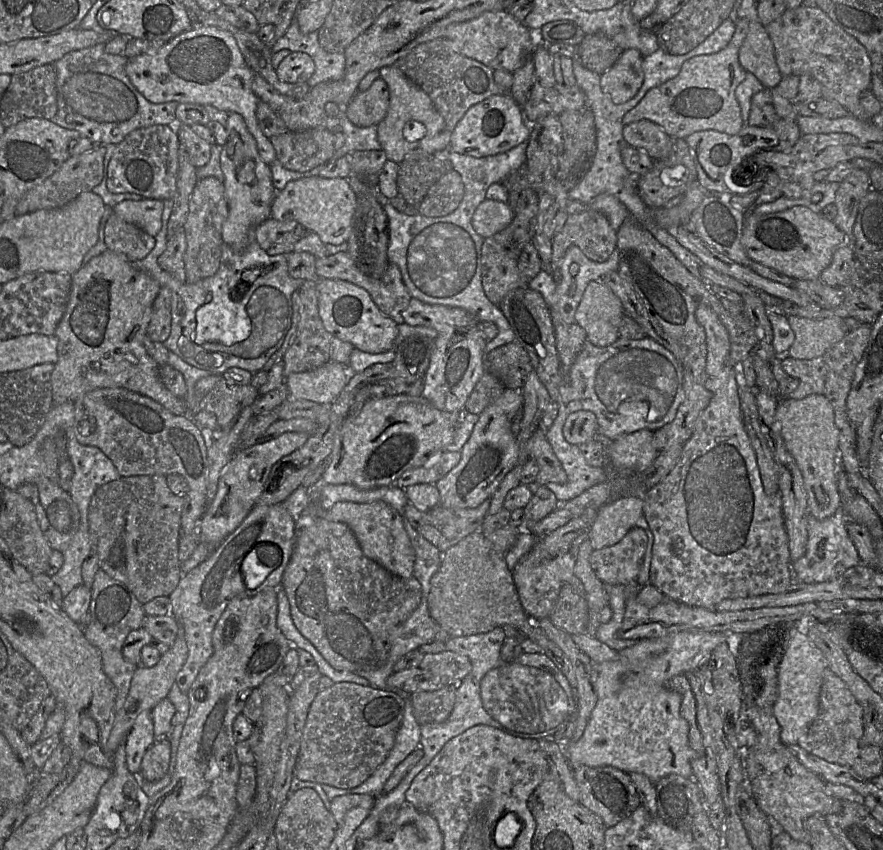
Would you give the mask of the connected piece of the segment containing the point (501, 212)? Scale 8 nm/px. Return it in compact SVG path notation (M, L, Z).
M485 199L472 217L474 230L488 238L505 229L514 218L514 210L508 202Z

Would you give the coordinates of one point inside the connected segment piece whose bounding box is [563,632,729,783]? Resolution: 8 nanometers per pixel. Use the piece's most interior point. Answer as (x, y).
(636, 726)

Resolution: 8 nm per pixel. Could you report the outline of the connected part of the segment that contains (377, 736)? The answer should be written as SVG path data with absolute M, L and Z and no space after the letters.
M352 682L334 683L313 700L304 727L295 776L302 781L348 789L360 786L386 760L404 715L404 700L396 693Z

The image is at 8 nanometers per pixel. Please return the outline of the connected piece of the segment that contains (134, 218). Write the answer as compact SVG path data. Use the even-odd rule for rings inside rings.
M142 199L123 200L112 208L119 218L155 237L161 229L163 206L162 200Z

